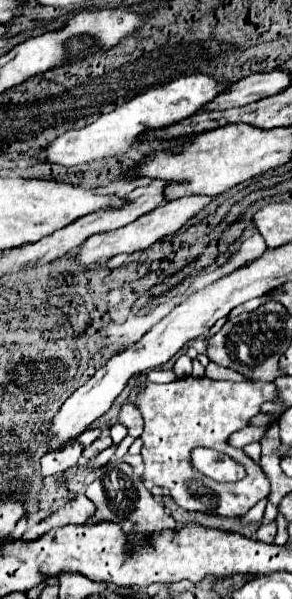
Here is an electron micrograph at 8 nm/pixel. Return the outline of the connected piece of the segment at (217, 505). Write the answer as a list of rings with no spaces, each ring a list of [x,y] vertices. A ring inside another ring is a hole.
[[[145,374],[135,376],[135,382],[131,386],[131,392],[125,400],[125,404],[133,404],[145,422],[145,430],[141,434],[143,440],[143,448],[141,448],[141,456],[143,456],[143,480],[153,482],[155,486],[163,488],[167,496],[171,496],[183,510],[191,510],[191,512],[207,512],[207,514],[219,514],[219,516],[245,516],[259,500],[267,498],[269,494],[269,482],[265,478],[265,474],[261,472],[261,468],[243,452],[243,450],[235,450],[227,444],[229,434],[233,434],[235,430],[241,430],[249,424],[249,420],[253,416],[259,414],[259,408],[263,402],[269,402],[275,398],[275,386],[269,382],[217,382],[211,378],[179,378],[171,384],[151,384],[145,382]],[[195,448],[225,448],[225,450],[235,450],[235,454],[241,454],[243,458],[247,458],[247,476],[241,482],[235,484],[219,484],[219,482],[211,482],[209,478],[197,476],[195,478],[195,468],[191,466],[191,450]]]

